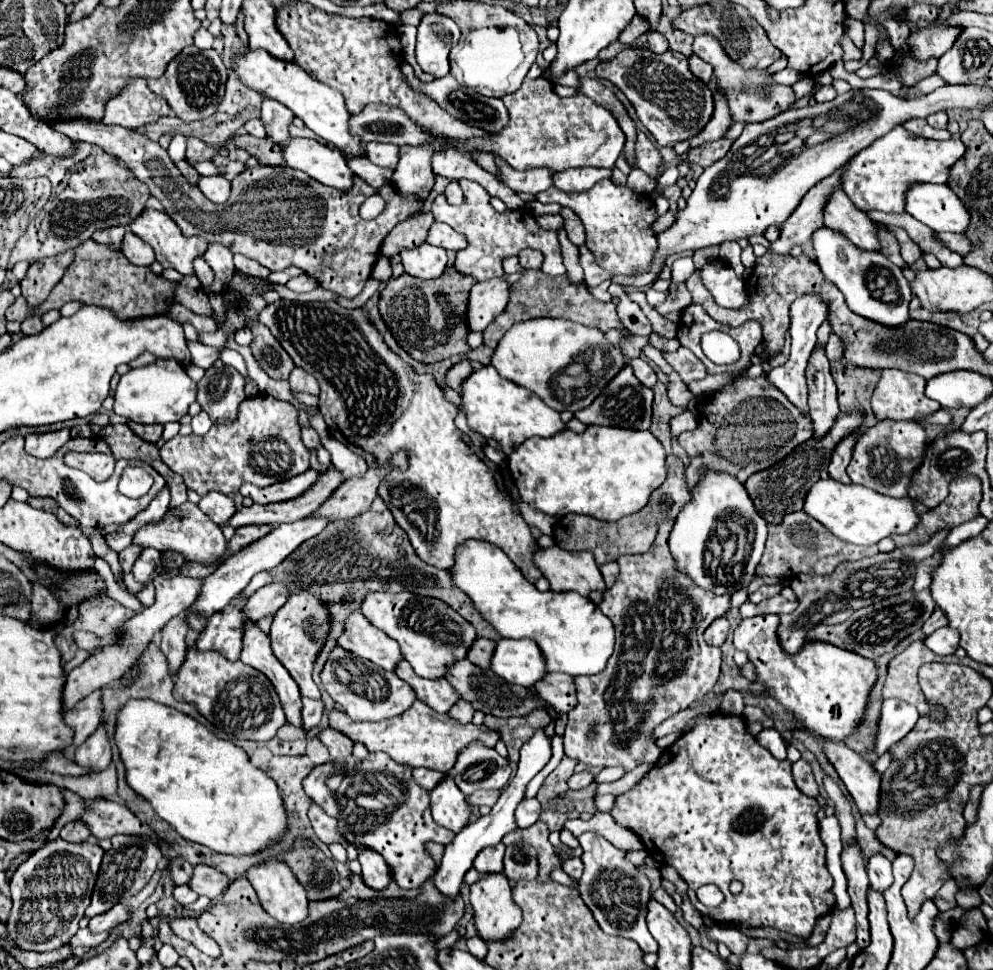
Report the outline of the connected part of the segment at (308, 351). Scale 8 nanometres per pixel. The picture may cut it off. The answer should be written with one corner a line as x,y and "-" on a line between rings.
282,300
282,302
276,302
276,304
268,304
268,306
256,316
256,322
268,326
270,332
272,332
272,334
278,338
278,342
282,344
282,348
292,356
294,364
296,364
298,368
304,368
306,372
310,372
310,374
318,380
318,384
320,384
320,412
324,414
324,420
326,420
328,428
330,428
330,434
332,434
334,438
338,438
340,442
348,444
354,452
362,454
370,466
382,466
382,464
386,464
386,460
388,460
392,454
396,454
398,450
408,450
408,454
410,454
410,468
408,468
406,472
390,472
388,478
380,484
378,496
390,506
390,510
392,510
396,522
406,530
406,534
410,536
410,542
412,542
416,554
418,554
426,564
436,566
436,568
442,568
442,570
452,570
456,548
458,548
462,542
474,538
474,540
490,542
490,544
498,546
500,550
504,550
504,554
518,566
518,570
524,574
524,578
528,578
530,584
534,584
534,582
542,576
542,572
534,566
534,560
532,560
532,558
534,558
534,552
538,550
538,542
536,542
536,538
532,540
530,526
524,522
524,518
520,516
520,512
512,506
512,500
510,500
510,494
508,494
506,486
504,486
500,468
498,468
494,462
490,462
478,446
474,446
474,442
470,440
468,434
464,434
464,432
460,432
460,430
456,428
454,418
456,418
456,414
458,414
458,408
456,408
452,402
448,402
448,400
444,398
444,392
442,392
440,386
436,384
434,376
432,376
432,374
416,374
402,358
398,358
398,356
384,344
382,336
378,334
378,330
376,330
376,328
372,326
372,322
368,320
368,314
366,314
364,308
360,308
360,310
346,310
346,308
338,306
336,302
316,302
316,310
306,310
306,306
302,306
302,304
290,304
290,302

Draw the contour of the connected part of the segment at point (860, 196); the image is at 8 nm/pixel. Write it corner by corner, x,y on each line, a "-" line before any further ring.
896,126
886,136
878,138
858,156
854,156
844,170
842,188
854,206
862,212
866,210
882,210
882,212
904,212
906,206
906,190
912,182
932,182
932,184
948,184
950,166
962,158
966,146
960,136
950,140
926,140
910,134
902,126

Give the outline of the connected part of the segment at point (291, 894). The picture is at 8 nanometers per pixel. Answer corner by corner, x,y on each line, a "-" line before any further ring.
268,860
248,870
248,880
258,892
262,908
282,924
298,924
308,914
308,894
280,860

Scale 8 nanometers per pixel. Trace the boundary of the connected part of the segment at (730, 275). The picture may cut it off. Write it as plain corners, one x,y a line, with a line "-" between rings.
722,260
710,262
702,272
700,272
704,286
712,292
714,300
722,308
738,308
742,302
746,302
746,288
744,282
736,276
736,272
724,264

